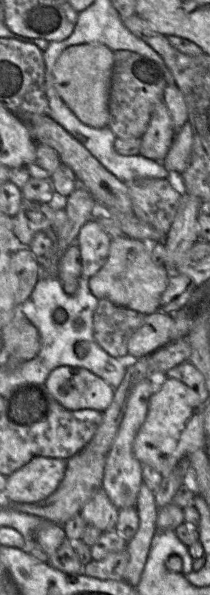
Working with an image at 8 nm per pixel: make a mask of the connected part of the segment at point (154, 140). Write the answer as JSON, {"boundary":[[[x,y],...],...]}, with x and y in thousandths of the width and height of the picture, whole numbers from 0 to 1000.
{"boundary":[[[771,168],[733,180],[705,215],[671,230],[667,261],[771,274],[833,225],[819,198]]]}

